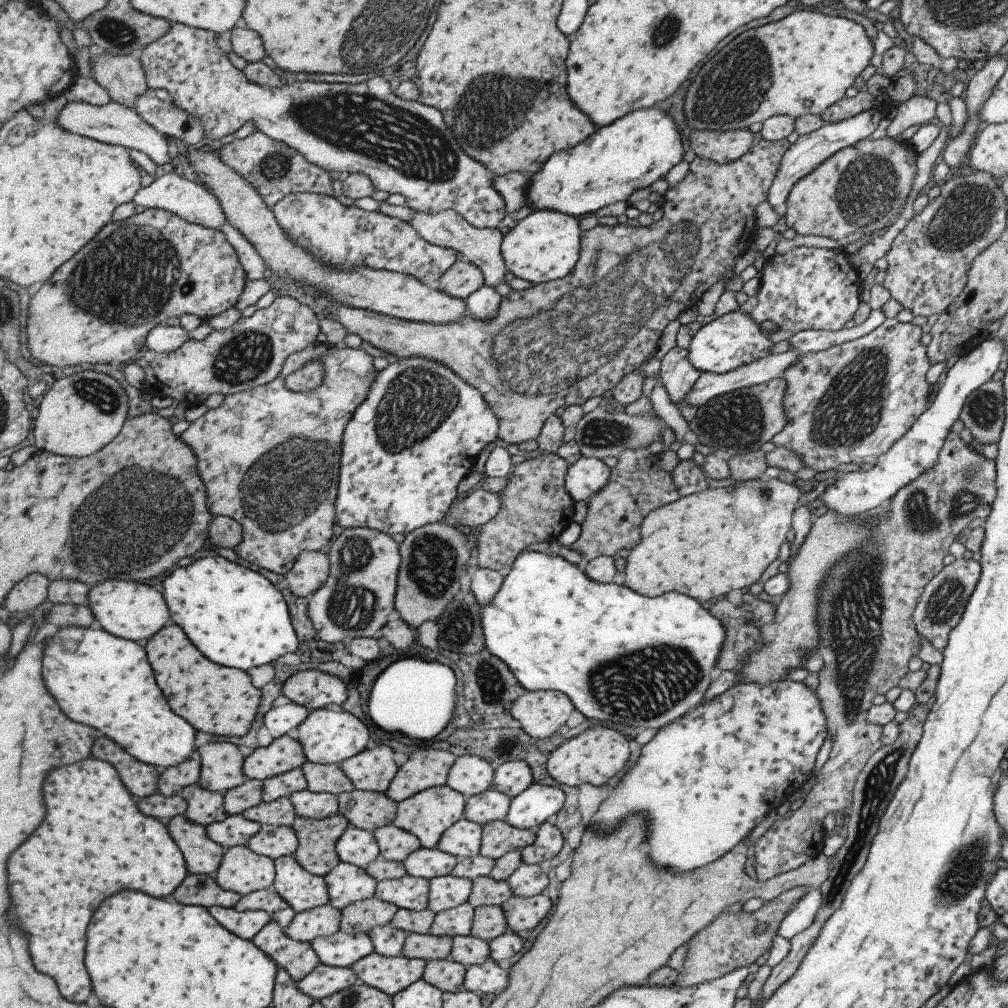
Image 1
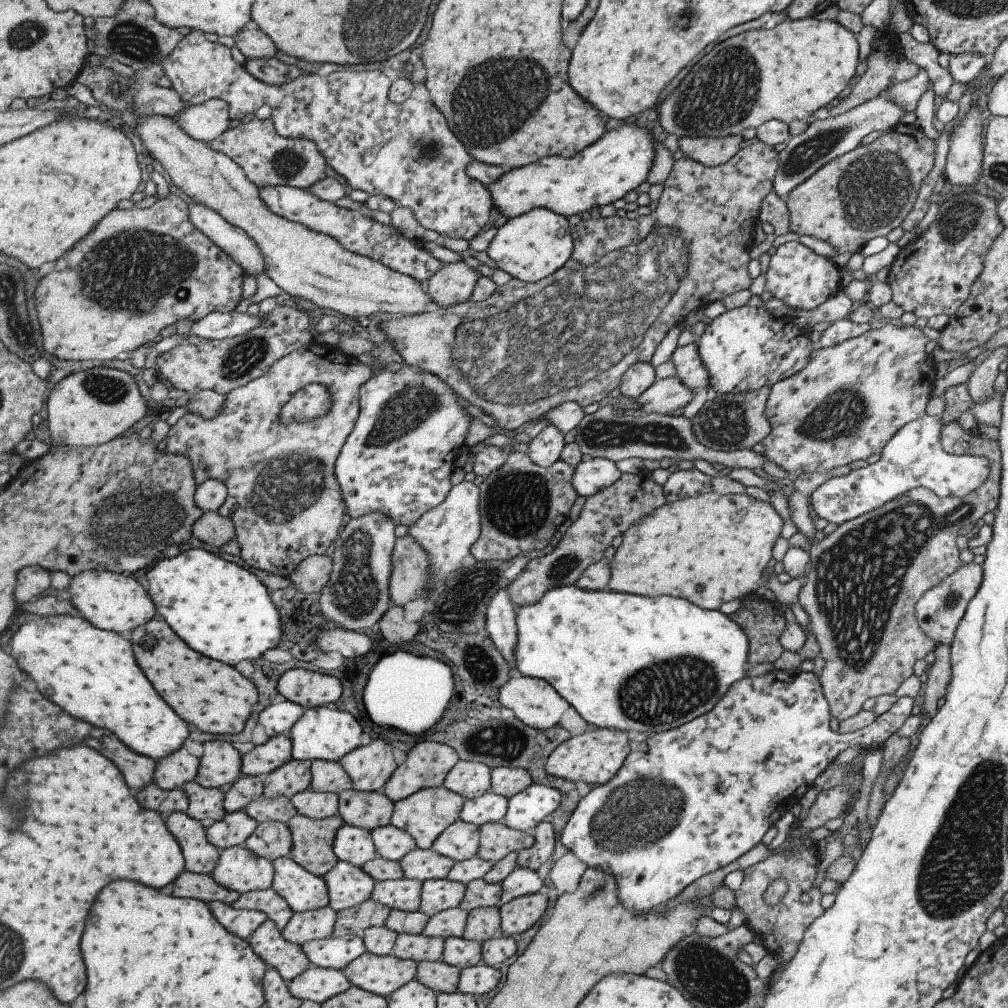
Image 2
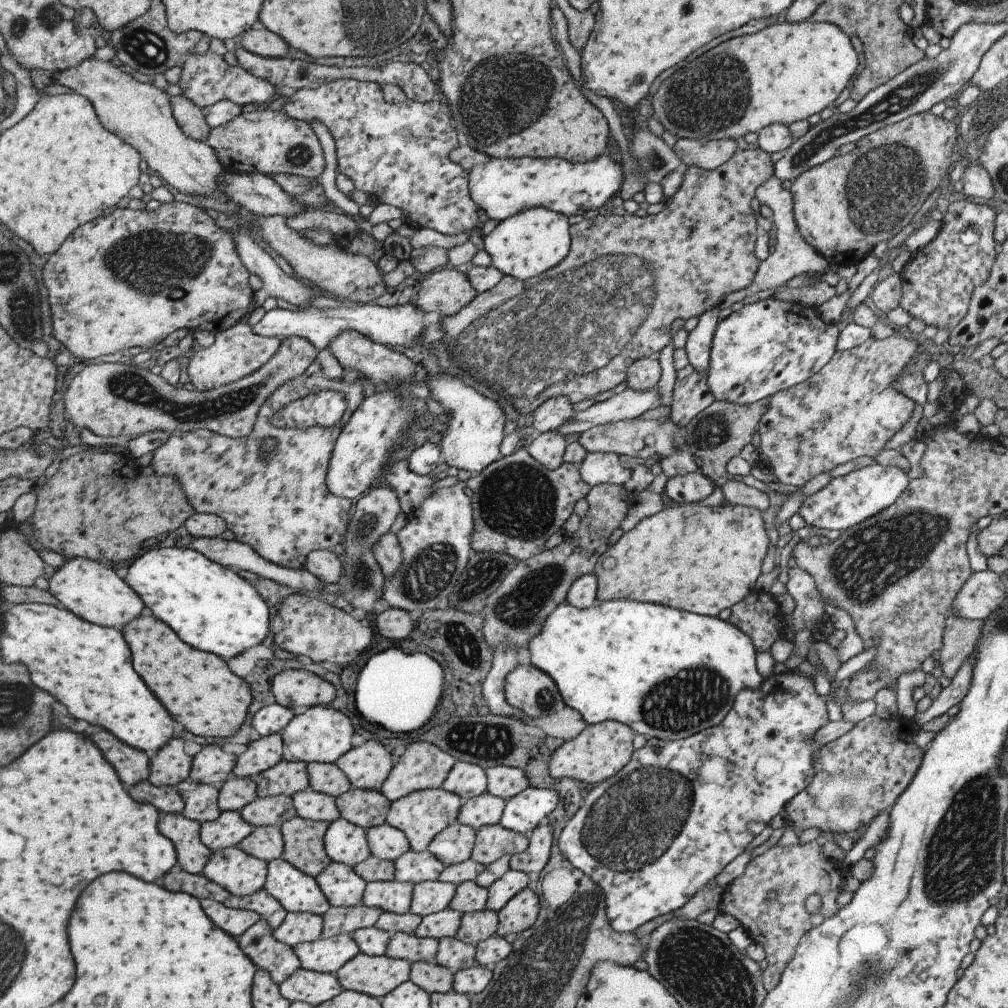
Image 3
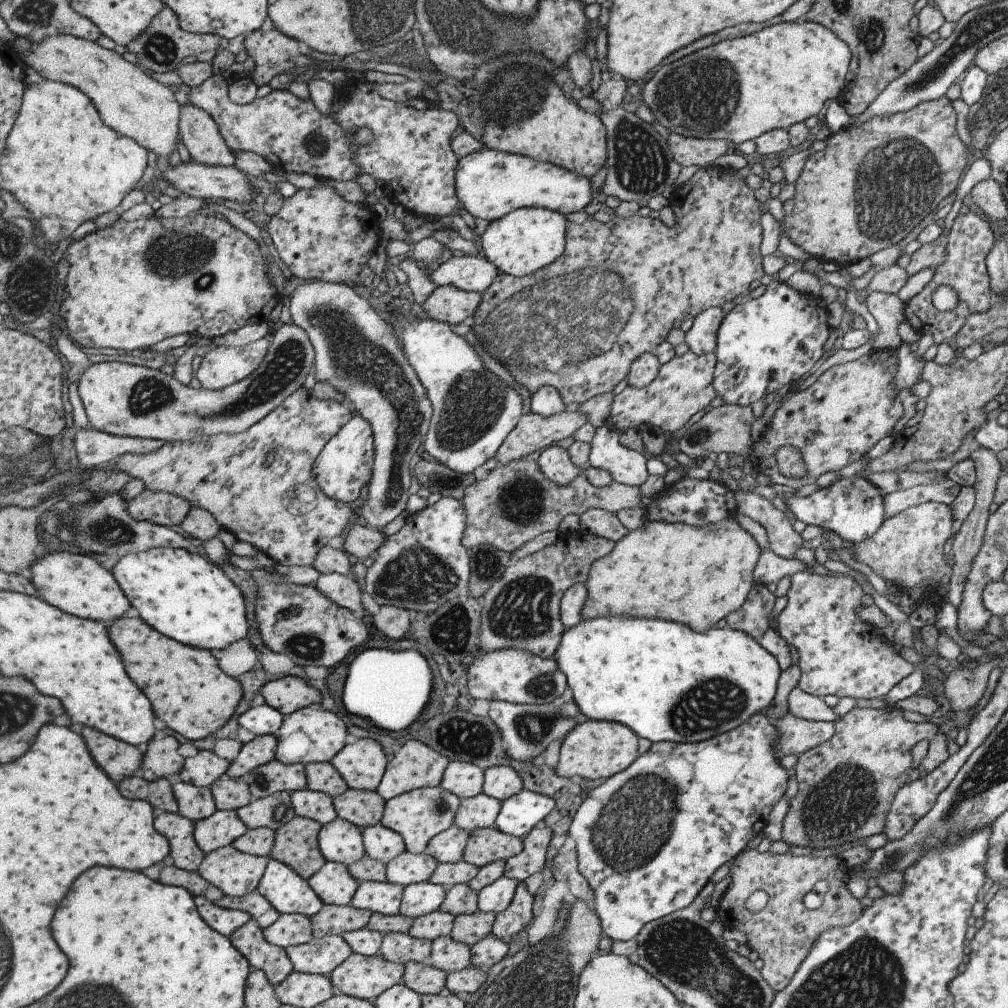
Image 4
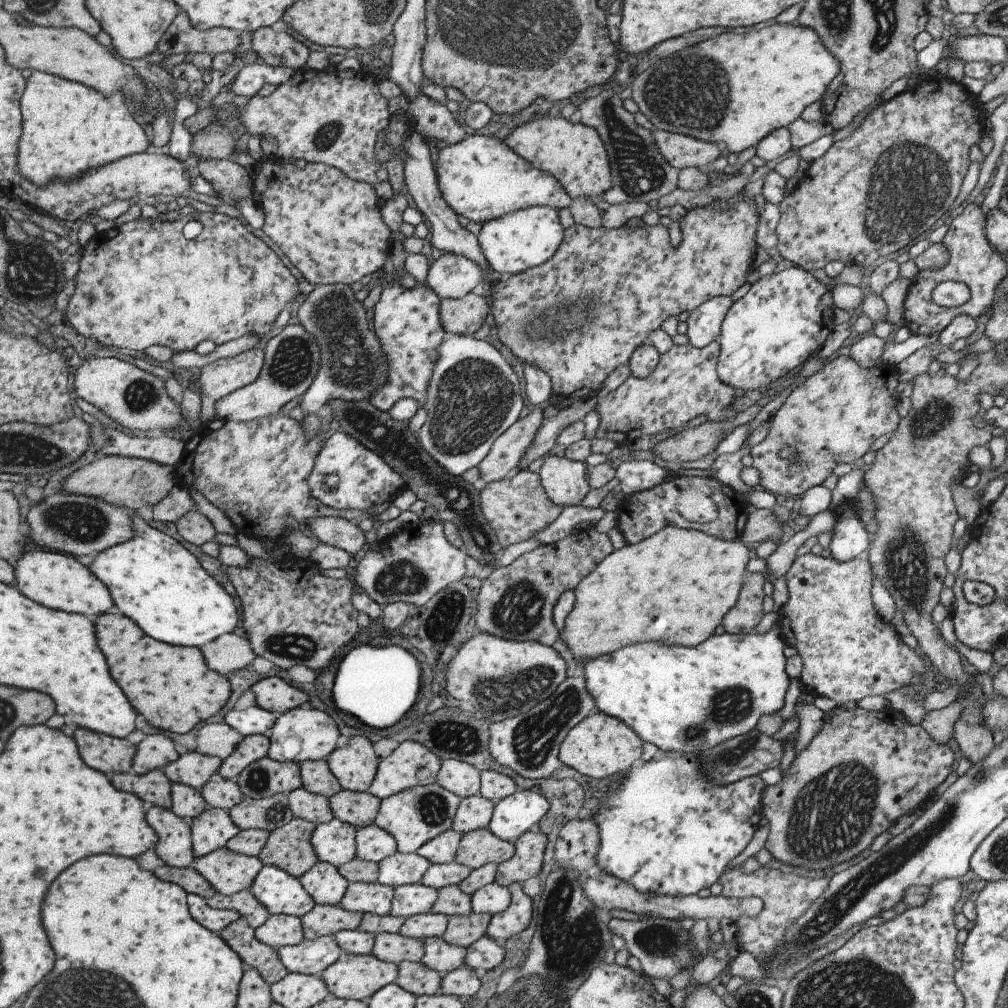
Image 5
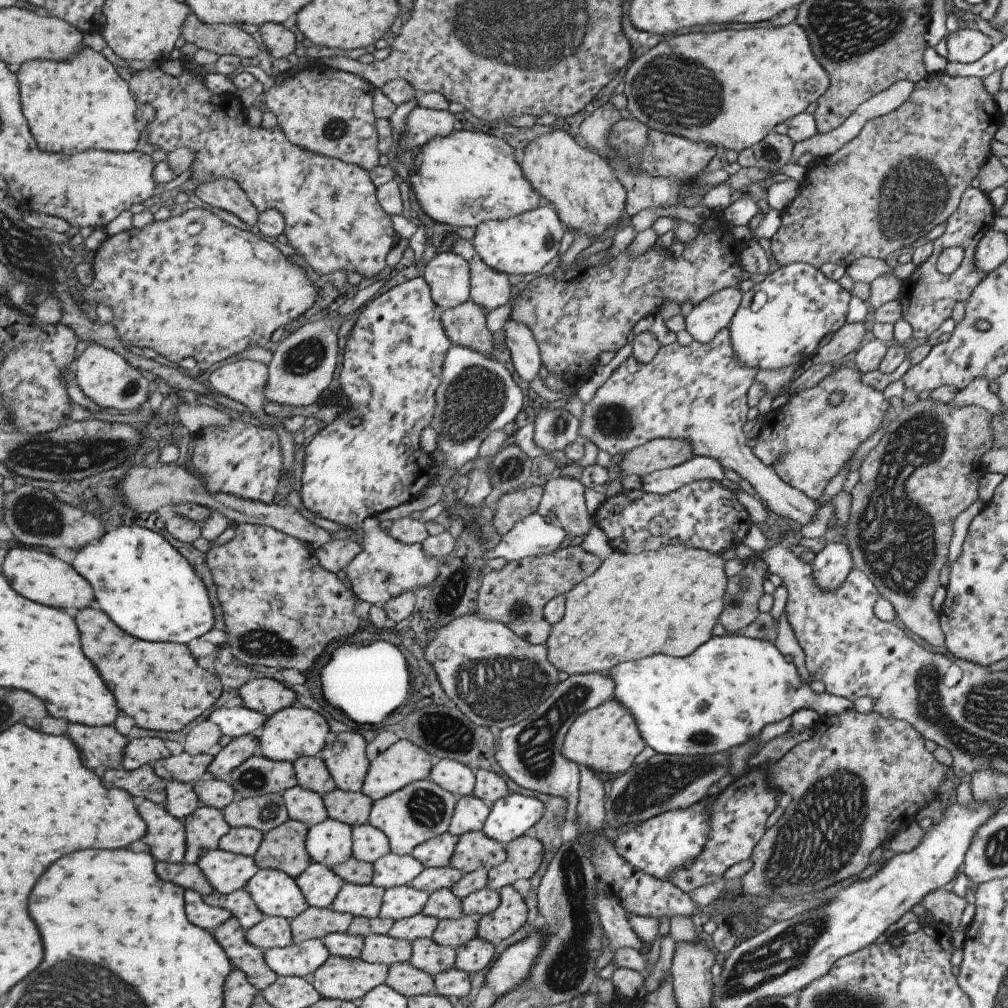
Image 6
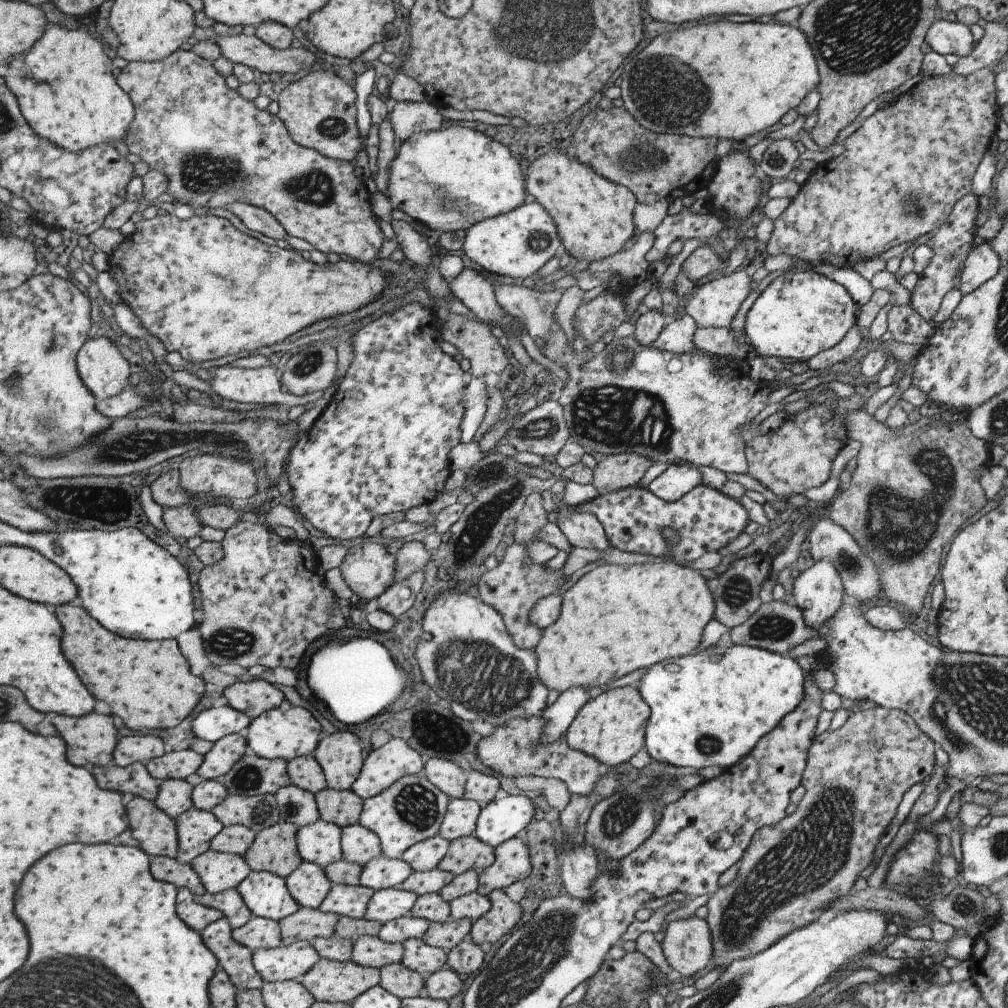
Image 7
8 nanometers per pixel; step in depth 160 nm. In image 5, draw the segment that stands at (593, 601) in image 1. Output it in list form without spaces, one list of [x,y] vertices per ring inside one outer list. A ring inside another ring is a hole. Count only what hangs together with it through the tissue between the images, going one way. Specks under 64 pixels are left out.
[[[777,622],[773,623],[773,626],[763,634],[757,634],[755,632],[749,632],[749,634],[729,634],[724,631],[722,634],[713,633],[707,637],[707,640],[701,642],[699,646],[685,648],[682,645],[679,646],[659,642],[657,644],[655,642],[647,642],[647,644],[635,643],[608,655],[601,655],[588,661],[580,661],[579,666],[573,665],[572,672],[582,674],[585,681],[584,685],[591,695],[592,701],[596,704],[597,711],[608,714],[613,718],[618,718],[643,742],[649,742],[649,744],[657,746],[659,751],[668,750],[668,752],[676,751],[677,753],[699,753],[700,751],[718,745],[719,742],[748,733],[751,729],[755,728],[755,724],[757,724],[760,716],[777,712],[783,706],[783,696],[785,696],[785,690],[787,690],[787,685],[789,684],[789,677],[784,670],[786,658],[781,651],[786,644],[779,636]]]

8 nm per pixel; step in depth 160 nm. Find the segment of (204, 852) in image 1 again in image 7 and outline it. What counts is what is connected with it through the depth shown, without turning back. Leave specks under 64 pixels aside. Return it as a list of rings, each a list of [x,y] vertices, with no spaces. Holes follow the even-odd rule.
[[[133,796],[126,804],[133,836],[151,856],[178,858],[179,837],[177,820],[160,809],[155,802]]]

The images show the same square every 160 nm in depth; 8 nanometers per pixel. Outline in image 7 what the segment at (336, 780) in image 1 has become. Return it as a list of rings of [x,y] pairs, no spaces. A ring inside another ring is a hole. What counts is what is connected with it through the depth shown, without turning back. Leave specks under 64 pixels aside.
[[[313,755],[288,761],[288,773],[293,785],[311,792],[319,793],[328,788],[322,764]]]

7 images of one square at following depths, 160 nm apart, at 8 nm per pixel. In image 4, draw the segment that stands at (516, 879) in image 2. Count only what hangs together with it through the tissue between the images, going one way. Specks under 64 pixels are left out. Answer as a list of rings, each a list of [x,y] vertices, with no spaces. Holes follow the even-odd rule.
[[[501,876],[495,882],[484,886],[478,892],[478,910],[492,912],[497,916],[498,912],[505,910],[511,902],[517,885],[516,880]]]

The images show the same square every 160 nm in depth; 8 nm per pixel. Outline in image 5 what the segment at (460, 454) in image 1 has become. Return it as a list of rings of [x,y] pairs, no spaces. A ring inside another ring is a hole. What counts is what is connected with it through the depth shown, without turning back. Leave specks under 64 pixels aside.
[[[343,430],[333,433],[322,446],[309,484],[312,498],[341,510],[367,510],[375,504],[391,503],[403,490],[407,490],[403,475],[387,464],[380,454]]]

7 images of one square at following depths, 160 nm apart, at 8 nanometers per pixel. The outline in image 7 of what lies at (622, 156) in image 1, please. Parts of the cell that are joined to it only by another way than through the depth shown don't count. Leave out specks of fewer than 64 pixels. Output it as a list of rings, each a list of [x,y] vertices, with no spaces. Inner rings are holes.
[[[453,125],[420,132],[401,143],[390,166],[388,204],[419,221],[433,237],[437,233],[467,230],[479,221],[509,213],[523,204],[525,180],[511,151],[485,134]],[[455,198],[468,201],[465,209],[455,209]]]

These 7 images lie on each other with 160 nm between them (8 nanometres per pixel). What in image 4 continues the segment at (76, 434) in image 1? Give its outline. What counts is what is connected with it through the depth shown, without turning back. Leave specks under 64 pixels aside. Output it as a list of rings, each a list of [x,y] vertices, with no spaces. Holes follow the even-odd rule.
[[[294,323],[281,325],[270,334],[270,352],[262,364],[245,380],[227,388],[210,391],[203,386],[187,386],[162,371],[125,362],[105,361],[91,365],[80,377],[78,392],[91,427],[124,437],[193,441],[221,433],[242,433],[279,408],[297,390],[303,389],[307,376],[313,372],[316,350],[306,330]]]

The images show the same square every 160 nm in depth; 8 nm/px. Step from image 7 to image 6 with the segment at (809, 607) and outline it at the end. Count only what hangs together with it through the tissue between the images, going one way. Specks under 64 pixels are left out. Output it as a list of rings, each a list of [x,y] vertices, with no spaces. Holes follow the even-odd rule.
[[[841,542],[827,543],[810,561],[814,583],[822,591],[835,591],[852,568],[850,552]]]

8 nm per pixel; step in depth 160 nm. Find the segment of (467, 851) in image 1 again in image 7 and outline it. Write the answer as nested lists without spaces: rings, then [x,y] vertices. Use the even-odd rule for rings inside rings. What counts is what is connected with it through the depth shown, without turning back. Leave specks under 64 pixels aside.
[[[439,834],[417,843],[403,853],[401,859],[408,862],[414,871],[432,871],[447,856],[452,841]]]

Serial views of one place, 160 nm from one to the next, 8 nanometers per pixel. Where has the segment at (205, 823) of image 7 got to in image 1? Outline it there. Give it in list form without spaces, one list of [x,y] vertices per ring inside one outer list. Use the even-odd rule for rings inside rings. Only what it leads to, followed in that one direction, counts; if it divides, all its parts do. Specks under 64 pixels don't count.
[[[244,814],[228,815],[221,822],[207,826],[208,834],[226,850],[237,845],[247,845],[262,829],[262,824],[248,819]]]

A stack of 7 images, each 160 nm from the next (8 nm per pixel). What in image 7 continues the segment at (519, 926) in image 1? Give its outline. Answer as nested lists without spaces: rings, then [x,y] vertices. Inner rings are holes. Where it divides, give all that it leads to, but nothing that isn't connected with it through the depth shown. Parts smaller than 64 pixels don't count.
[[[493,890],[486,895],[489,899],[489,910],[474,922],[471,937],[479,945],[493,944],[503,934],[507,934],[519,922],[521,909],[503,890]]]

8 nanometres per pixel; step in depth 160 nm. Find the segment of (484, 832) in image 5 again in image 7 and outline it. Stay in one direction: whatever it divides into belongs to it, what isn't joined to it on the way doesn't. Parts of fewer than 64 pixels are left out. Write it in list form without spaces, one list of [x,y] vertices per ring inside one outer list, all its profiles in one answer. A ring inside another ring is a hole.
[[[475,835],[461,837],[452,841],[447,856],[439,863],[438,868],[455,876],[470,870],[481,872],[494,864],[494,853],[492,846]]]

